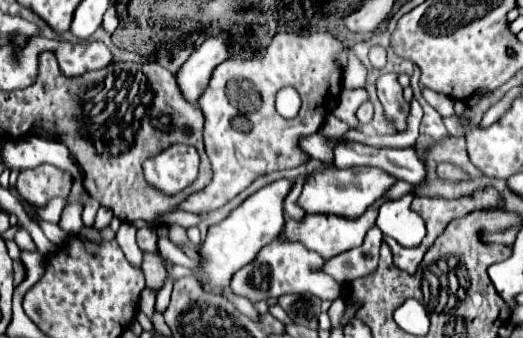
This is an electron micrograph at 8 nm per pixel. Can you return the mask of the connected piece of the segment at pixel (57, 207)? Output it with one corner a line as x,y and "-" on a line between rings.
53,198
51,202
47,202
41,208
31,206
31,210
33,210
33,214
35,214
37,220
45,220
45,222
57,224
59,218
61,218
61,212
65,210
65,206
67,206
67,198

